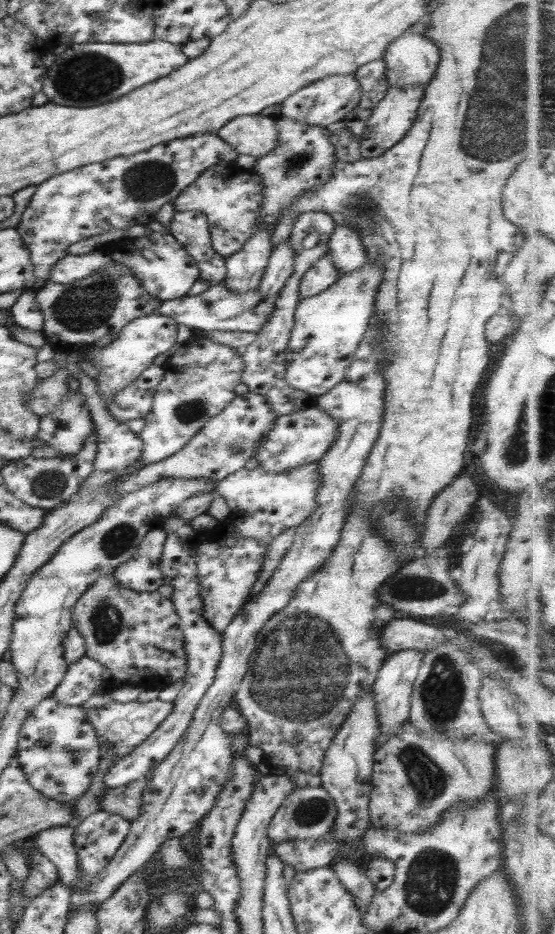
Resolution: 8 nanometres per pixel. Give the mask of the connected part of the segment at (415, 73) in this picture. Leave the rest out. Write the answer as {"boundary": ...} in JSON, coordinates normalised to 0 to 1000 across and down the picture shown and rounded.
{"boundary":[[[728,33],[692,55],[695,84],[703,93],[771,90],[793,64],[789,49],[762,36]]]}

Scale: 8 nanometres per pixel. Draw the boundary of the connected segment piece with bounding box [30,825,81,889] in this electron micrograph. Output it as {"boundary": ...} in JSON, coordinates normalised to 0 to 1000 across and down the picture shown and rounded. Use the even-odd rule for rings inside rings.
{"boundary":[[[112,883],[54,896],[68,910],[101,926],[106,942],[128,952],[146,940],[141,915],[133,908],[133,891],[135,885]]]}

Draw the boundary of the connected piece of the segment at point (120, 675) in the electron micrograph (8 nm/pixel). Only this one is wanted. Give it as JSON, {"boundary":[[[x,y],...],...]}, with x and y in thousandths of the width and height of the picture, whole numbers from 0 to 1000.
{"boundary":[[[202,616],[177,618],[141,639],[128,663],[153,685],[153,701],[198,717],[222,733],[295,739],[333,724],[339,701],[324,661],[310,643],[285,633],[223,630]]]}

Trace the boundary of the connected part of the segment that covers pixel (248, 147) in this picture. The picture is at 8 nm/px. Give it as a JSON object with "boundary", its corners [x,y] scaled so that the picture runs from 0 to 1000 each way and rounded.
{"boundary":[[[461,121],[420,126],[396,137],[391,145],[432,165],[468,169],[503,155],[501,141],[494,124]]]}

